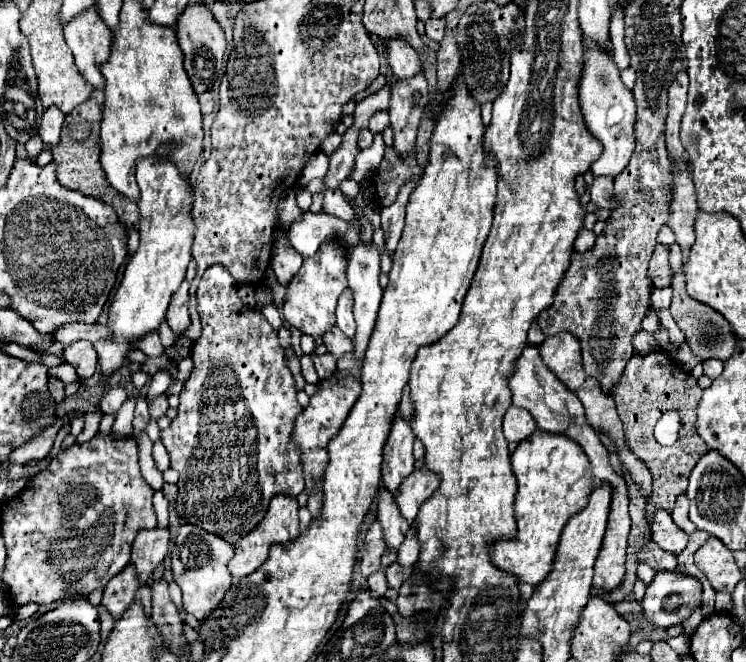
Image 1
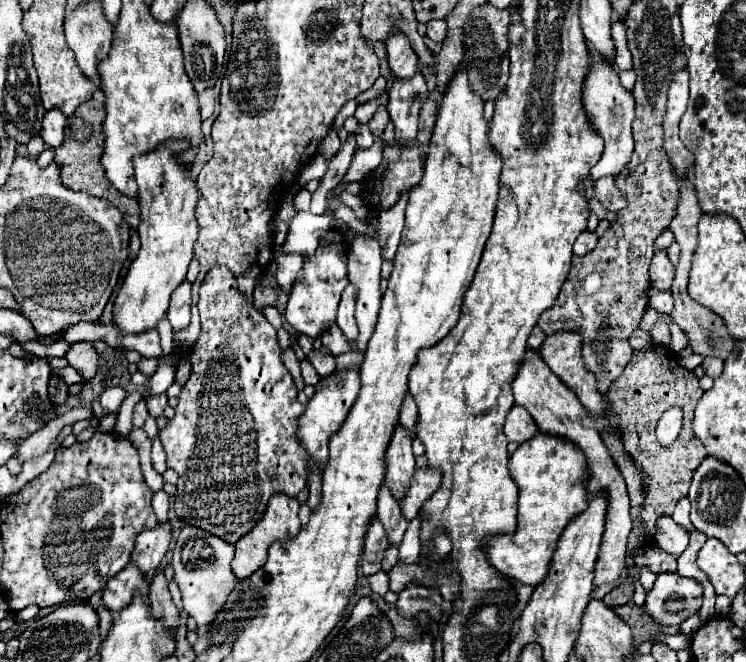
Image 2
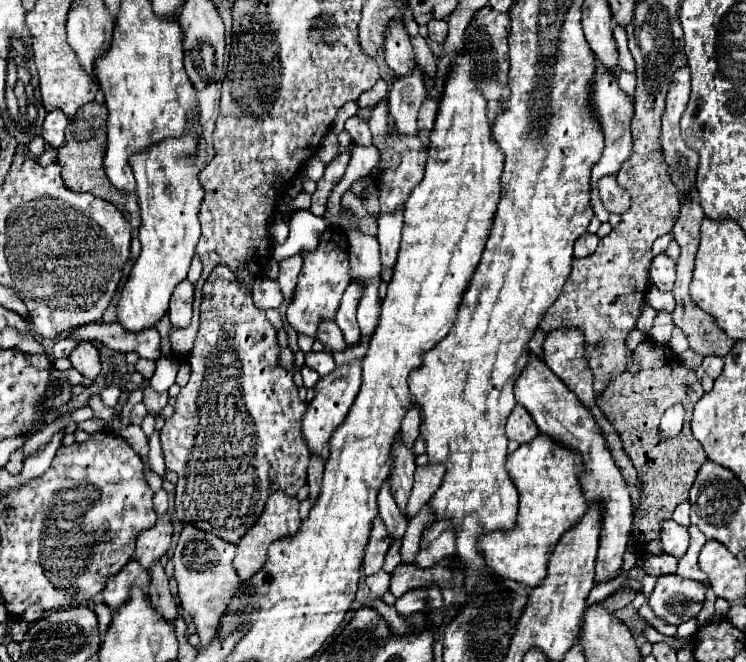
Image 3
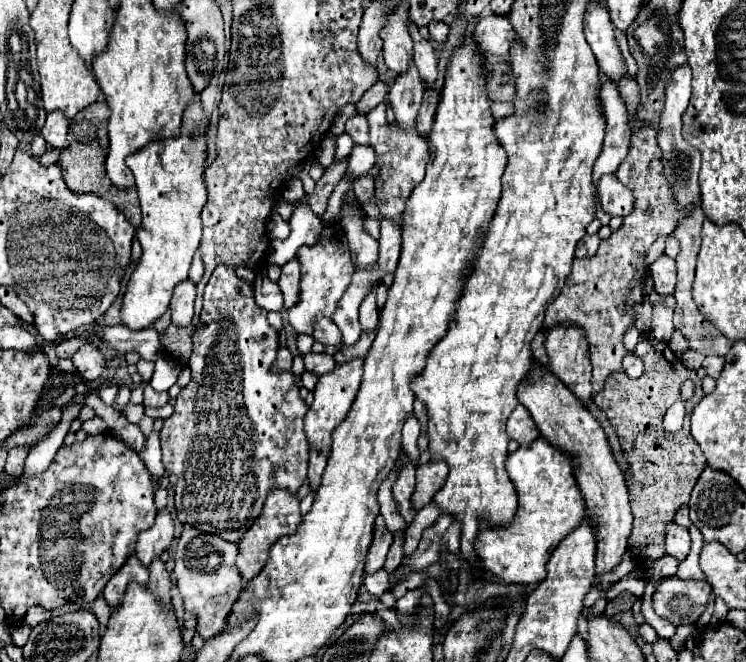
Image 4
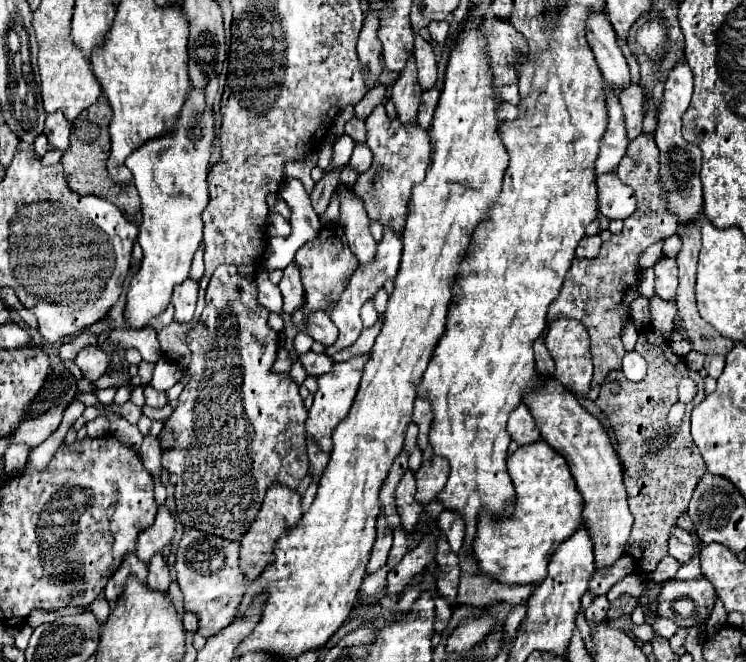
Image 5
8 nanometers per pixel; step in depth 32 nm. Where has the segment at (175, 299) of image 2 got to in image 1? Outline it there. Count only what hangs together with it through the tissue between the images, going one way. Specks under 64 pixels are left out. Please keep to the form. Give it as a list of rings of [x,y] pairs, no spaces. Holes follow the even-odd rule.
[[[182,282],[180,290],[172,296],[170,308],[166,312],[166,322],[172,328],[174,336],[184,334],[184,330],[190,326],[190,314],[188,314],[188,282]]]

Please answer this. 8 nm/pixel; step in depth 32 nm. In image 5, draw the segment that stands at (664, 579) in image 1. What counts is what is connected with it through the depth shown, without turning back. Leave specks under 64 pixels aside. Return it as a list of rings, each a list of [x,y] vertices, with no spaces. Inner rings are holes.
[[[666,580],[656,598],[656,614],[672,620],[676,626],[696,626],[708,616],[716,602],[714,586],[702,580]]]

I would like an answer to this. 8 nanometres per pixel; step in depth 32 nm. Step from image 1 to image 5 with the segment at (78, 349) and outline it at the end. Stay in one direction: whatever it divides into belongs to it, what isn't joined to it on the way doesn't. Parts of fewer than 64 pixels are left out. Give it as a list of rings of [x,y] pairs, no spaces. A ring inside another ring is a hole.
[[[98,344],[94,346],[84,346],[78,356],[74,358],[76,366],[82,370],[82,376],[90,382],[98,380],[106,368],[108,368],[108,356],[102,352],[102,348]]]

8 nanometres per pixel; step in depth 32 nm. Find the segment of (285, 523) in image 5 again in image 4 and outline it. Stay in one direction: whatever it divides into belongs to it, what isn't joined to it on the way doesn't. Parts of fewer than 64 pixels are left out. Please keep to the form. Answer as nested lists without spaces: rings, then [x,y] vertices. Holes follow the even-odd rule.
[[[272,490],[268,494],[260,518],[252,524],[252,528],[244,534],[244,538],[238,544],[240,550],[238,550],[238,558],[236,558],[236,568],[244,580],[252,580],[264,568],[264,564],[268,560],[268,548],[272,546],[272,542],[276,542],[280,536],[294,534],[298,530],[298,526],[302,522],[298,504],[300,504],[300,500],[294,494],[288,494],[284,490]]]

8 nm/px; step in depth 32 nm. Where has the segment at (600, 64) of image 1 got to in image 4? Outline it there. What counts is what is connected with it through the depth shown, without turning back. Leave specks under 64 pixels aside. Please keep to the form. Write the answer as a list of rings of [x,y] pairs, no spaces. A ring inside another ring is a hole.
[[[600,74],[598,102],[606,120],[606,138],[600,158],[594,164],[592,182],[598,182],[598,178],[604,174],[614,174],[630,150],[630,122],[626,102],[622,100],[618,84],[604,74]]]

